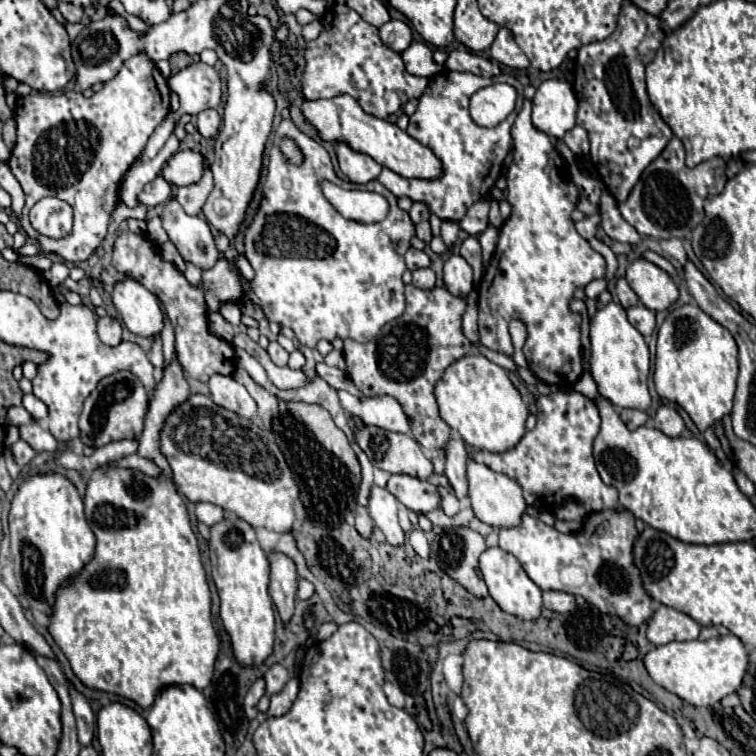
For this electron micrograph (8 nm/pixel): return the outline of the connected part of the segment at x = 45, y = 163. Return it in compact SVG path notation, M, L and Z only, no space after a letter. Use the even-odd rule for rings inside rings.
M136 53L130 59L126 59L120 71L116 73L116 77L106 81L102 91L94 93L90 99L84 99L80 93L74 91L62 91L56 95L33 91L26 97L18 97L16 109L18 109L16 113L18 141L8 159L8 167L12 169L14 177L18 179L18 183L26 193L26 205L20 215L20 225L28 233L28 237L38 241L44 253L62 257L68 263L86 261L106 237L108 217L118 203L118 189L124 173L130 169L134 159L142 153L148 137L154 133L154 129L164 121L164 117L170 111L168 81L162 77L156 63L146 53ZM48 195L68 201L74 209L74 227L66 237L52 239L40 235L28 223L30 207Z

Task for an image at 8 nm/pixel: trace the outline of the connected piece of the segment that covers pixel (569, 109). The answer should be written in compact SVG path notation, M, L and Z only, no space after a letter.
M544 81L532 99L532 123L550 139L562 139L576 125L578 101L568 81Z

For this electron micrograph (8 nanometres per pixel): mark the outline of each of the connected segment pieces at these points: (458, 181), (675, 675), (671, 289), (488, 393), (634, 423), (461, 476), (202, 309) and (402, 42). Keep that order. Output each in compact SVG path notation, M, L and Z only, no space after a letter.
M446 69L436 73L428 81L428 87L418 101L416 113L410 117L408 135L412 135L422 145L430 147L436 153L436 157L440 157L440 161L444 165L444 177L440 181L424 181L424 179L410 181L410 179L396 179L396 175L390 169L382 169L378 181L386 189L390 189L396 197L410 197L412 201L428 203L430 211L444 221L460 221L464 217L466 209L472 203L476 203L478 199L486 197L490 193L490 189L494 187L494 183L500 175L502 163L512 147L510 127L512 127L512 123L522 107L522 101L524 101L524 95L522 95L524 87L512 75L502 73L496 77L496 81L514 85L518 91L518 103L516 103L514 113L508 115L506 121L502 121L502 125L496 127L496 131L492 131L492 129L478 127L472 121L472 117L468 113L468 101L478 89L492 85L494 79L478 77L472 73L454 73L454 71L446 71Z
M736 635L714 637L708 641L672 641L652 649L644 657L644 665L650 677L666 691L692 705L712 705L740 689L748 669L748 651Z
M648 259L632 261L626 269L626 281L650 311L666 311L678 299L672 277Z
M466 355L454 361L436 385L440 417L452 431L478 451L506 453L514 449L526 433L528 405L508 379L508 373L484 355Z
M624 409L620 413L620 417L628 425L628 429L636 429L648 421L648 415L644 411L638 411L638 409Z
M450 437L448 443L444 445L444 453L446 453L444 475L448 477L452 489L456 491L456 497L462 499L468 495L468 483L466 483L466 459L468 459L468 455L464 449L464 441Z
M122 231L114 243L112 251L112 267L122 273L126 279L134 279L142 283L148 291L152 291L164 305L166 315L174 327L176 333L176 357L182 369L202 381L208 383L208 379L214 373L220 375L232 375L234 371L234 349L228 345L224 339L216 337L208 329L208 307L206 307L206 293L200 283L200 287L194 287L186 281L184 273L178 271L172 263L162 259L158 253L158 247L154 241L148 239L144 233L132 233L132 231Z
M388 21L386 25L380 27L380 37L382 41L396 53L402 53L410 47L412 43L412 29L404 21Z

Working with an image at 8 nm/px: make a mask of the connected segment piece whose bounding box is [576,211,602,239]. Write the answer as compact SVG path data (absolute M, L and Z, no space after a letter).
M600 211L598 213L594 213L594 215L588 215L586 219L582 219L582 221L578 221L576 223L576 229L578 229L578 233L582 235L582 237L586 237L586 239L590 239L590 237L594 237L596 235L596 229L598 229L598 225L600 225Z

